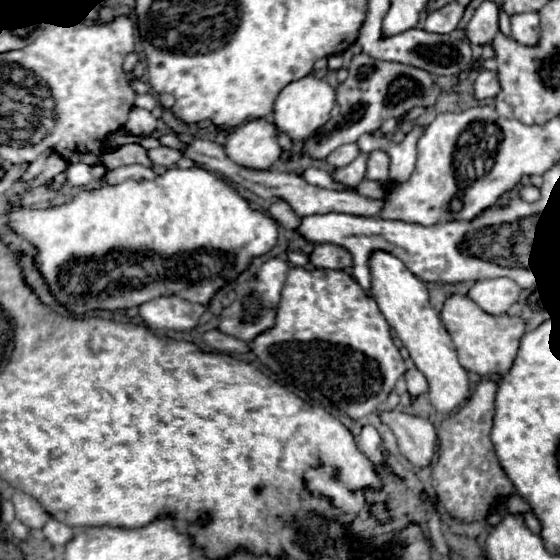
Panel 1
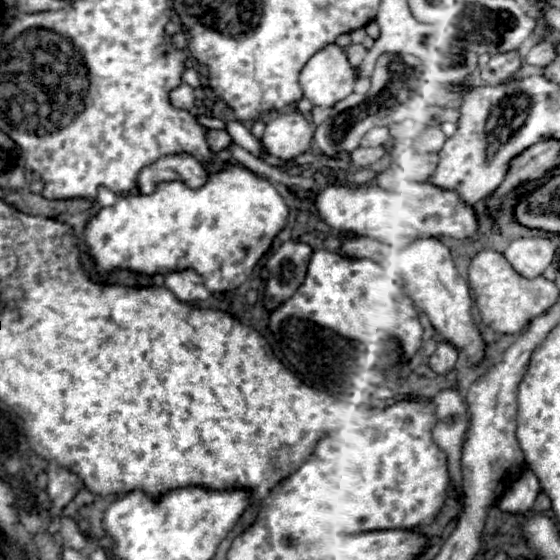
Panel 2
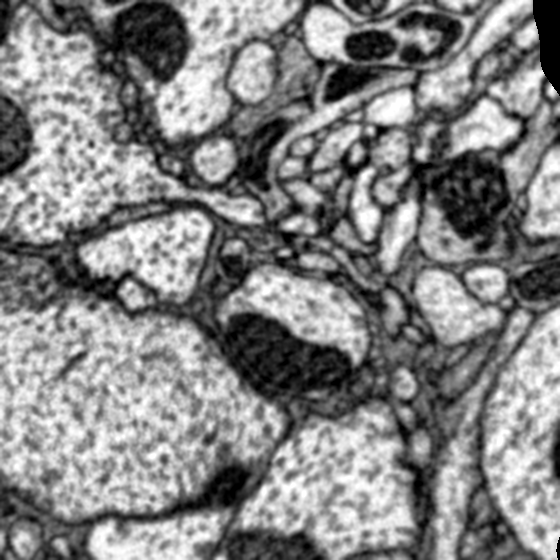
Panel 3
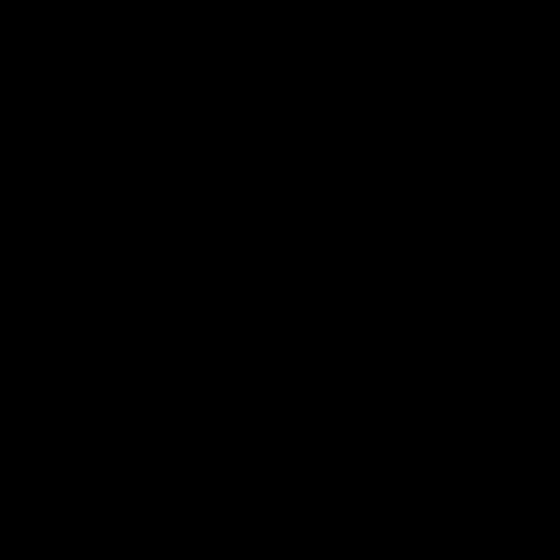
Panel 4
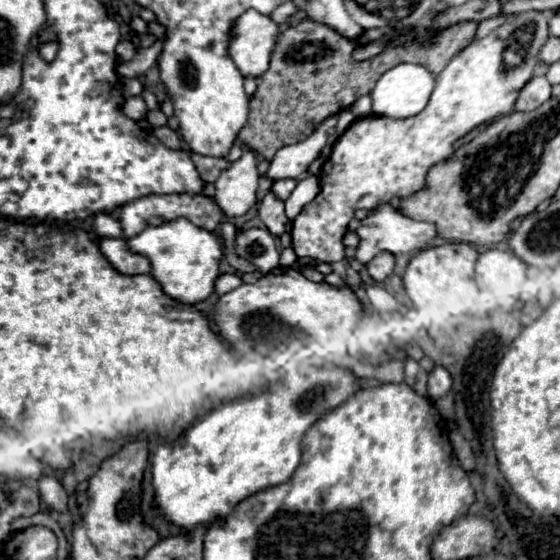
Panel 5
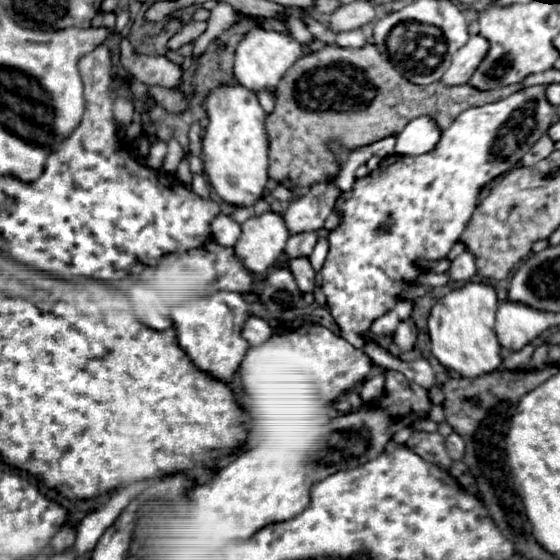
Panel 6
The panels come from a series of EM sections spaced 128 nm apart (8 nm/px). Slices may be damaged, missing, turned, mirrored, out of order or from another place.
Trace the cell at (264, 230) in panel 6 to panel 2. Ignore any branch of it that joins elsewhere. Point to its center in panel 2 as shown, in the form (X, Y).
(290, 135)

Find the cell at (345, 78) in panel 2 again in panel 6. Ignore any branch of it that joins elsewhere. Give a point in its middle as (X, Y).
(264, 55)

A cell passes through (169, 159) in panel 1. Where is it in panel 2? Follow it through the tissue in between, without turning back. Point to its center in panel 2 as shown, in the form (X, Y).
(217, 140)

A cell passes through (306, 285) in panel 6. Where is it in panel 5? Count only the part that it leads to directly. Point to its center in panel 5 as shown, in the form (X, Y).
(272, 213)

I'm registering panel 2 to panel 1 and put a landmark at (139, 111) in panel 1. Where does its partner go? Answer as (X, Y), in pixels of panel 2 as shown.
(171, 88)

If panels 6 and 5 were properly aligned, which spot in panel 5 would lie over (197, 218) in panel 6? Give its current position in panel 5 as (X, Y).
(170, 171)

